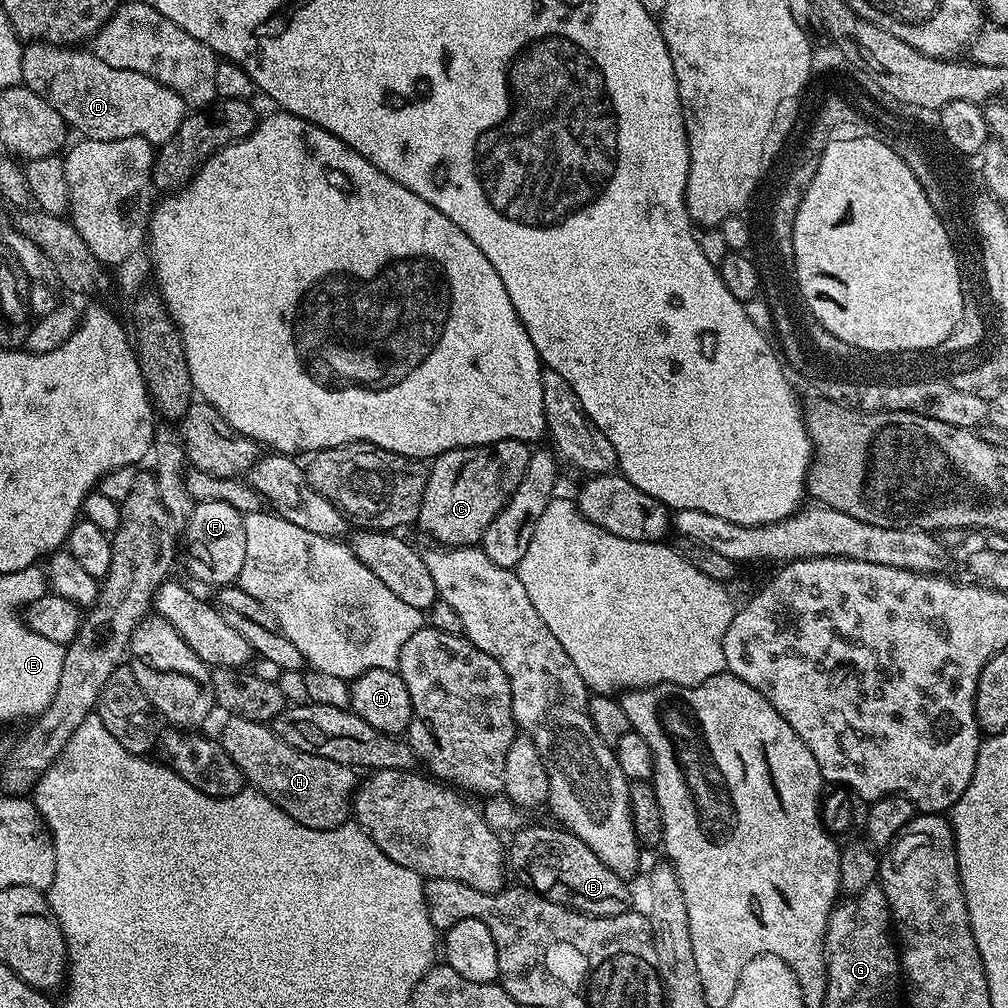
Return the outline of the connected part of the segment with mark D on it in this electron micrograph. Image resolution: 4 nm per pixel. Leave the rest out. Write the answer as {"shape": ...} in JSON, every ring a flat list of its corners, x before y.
{"shape":[[29,43,22,54,23,87,34,90,34,94,41,96,50,106,54,106,54,110,58,110,69,129,76,131,77,128,80,131,79,135,89,140,117,140,137,136,146,138,154,146,159,146,174,138,186,115,186,105,177,92,159,84,146,74,106,66,106,62,102,62,102,58,98,58,92,51,79,52,80,50,76,46]]}

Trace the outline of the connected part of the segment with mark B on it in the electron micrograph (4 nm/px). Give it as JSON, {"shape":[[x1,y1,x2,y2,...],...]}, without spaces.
{"shape":[[532,824,521,827,519,831,511,837,512,845,509,843,506,848,506,860,516,872,521,872,525,876,527,883,533,892,539,892,547,900,553,900,555,904,566,904,569,908,575,908,578,912,584,912,587,916,613,916,629,911,632,900,632,892,627,888,625,877,614,874,582,838,578,838,574,833,565,830,563,827,555,826,550,828,546,824]]}

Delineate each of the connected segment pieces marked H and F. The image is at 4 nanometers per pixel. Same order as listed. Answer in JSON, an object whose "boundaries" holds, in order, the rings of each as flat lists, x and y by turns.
{"boundaries":[[[232,716,218,733,220,745,234,758,238,770,242,770,245,781,263,796,269,796,276,805,290,818,294,818,307,828,338,828,349,819,353,811,353,795,358,787,357,773,338,762,330,762,330,758,322,758,318,754,306,754,302,750,294,750,282,738,272,733,268,724,259,724,241,716]],[[226,502,196,504,184,533,194,546,190,554,201,568,196,574,200,581,214,586,230,586,239,579,246,558,246,530,244,516,234,506]]]}

